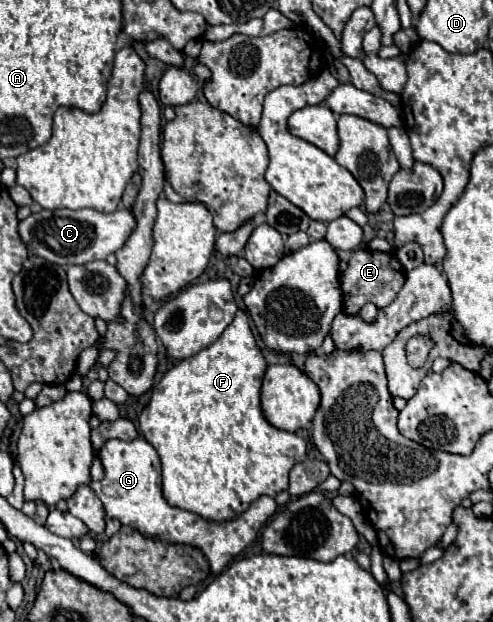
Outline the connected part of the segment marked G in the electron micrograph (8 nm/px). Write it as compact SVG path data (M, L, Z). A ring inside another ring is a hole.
M136 437L134 441L108 439L98 451L100 461L104 465L104 479L92 481L90 489L98 495L104 505L104 511L110 519L118 519L122 525L128 525L140 531L144 537L160 539L168 543L184 543L200 549L206 561L210 563L210 571L220 575L224 567L248 545L256 539L260 527L274 515L276 501L272 497L256 499L248 511L244 511L238 519L212 523L204 521L200 515L168 505L162 495L162 463L156 449L144 439Z

